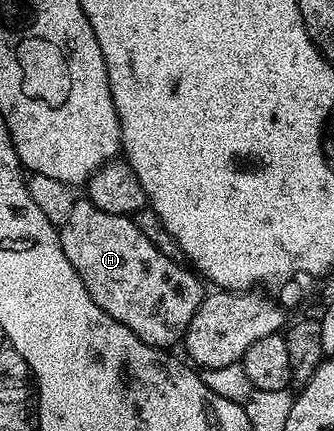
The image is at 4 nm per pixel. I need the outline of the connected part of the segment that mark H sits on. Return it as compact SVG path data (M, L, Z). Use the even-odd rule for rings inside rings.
M86 199L76 200L69 219L58 226L58 231L65 259L73 263L73 271L81 275L85 291L101 311L157 349L166 350L171 347L167 345L182 342L189 319L205 296L204 282L186 264L161 255L131 217L109 215Z

